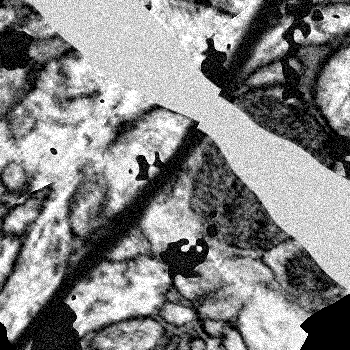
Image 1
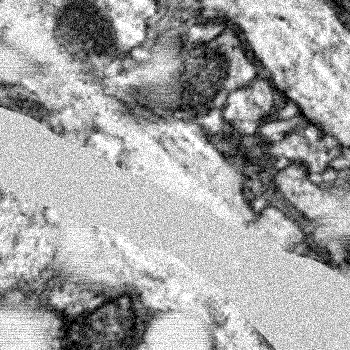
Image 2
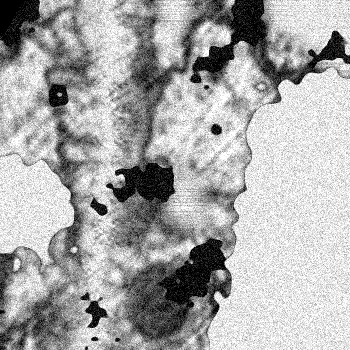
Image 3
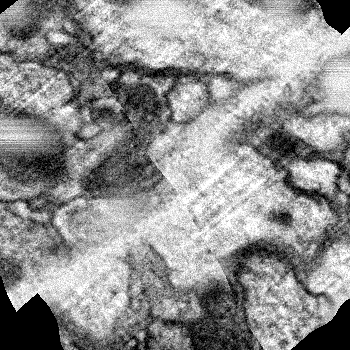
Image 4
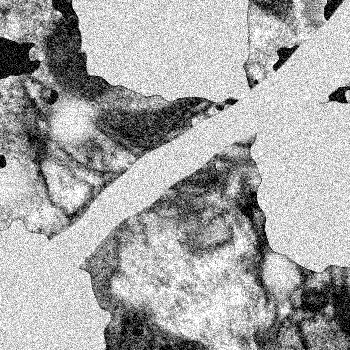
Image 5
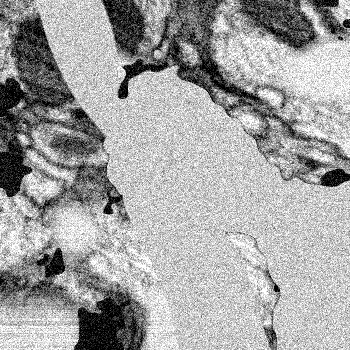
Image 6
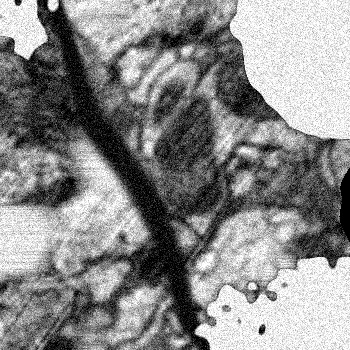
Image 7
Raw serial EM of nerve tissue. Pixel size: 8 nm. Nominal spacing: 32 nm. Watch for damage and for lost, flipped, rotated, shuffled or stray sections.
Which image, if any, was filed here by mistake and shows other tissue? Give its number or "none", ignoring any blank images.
1

